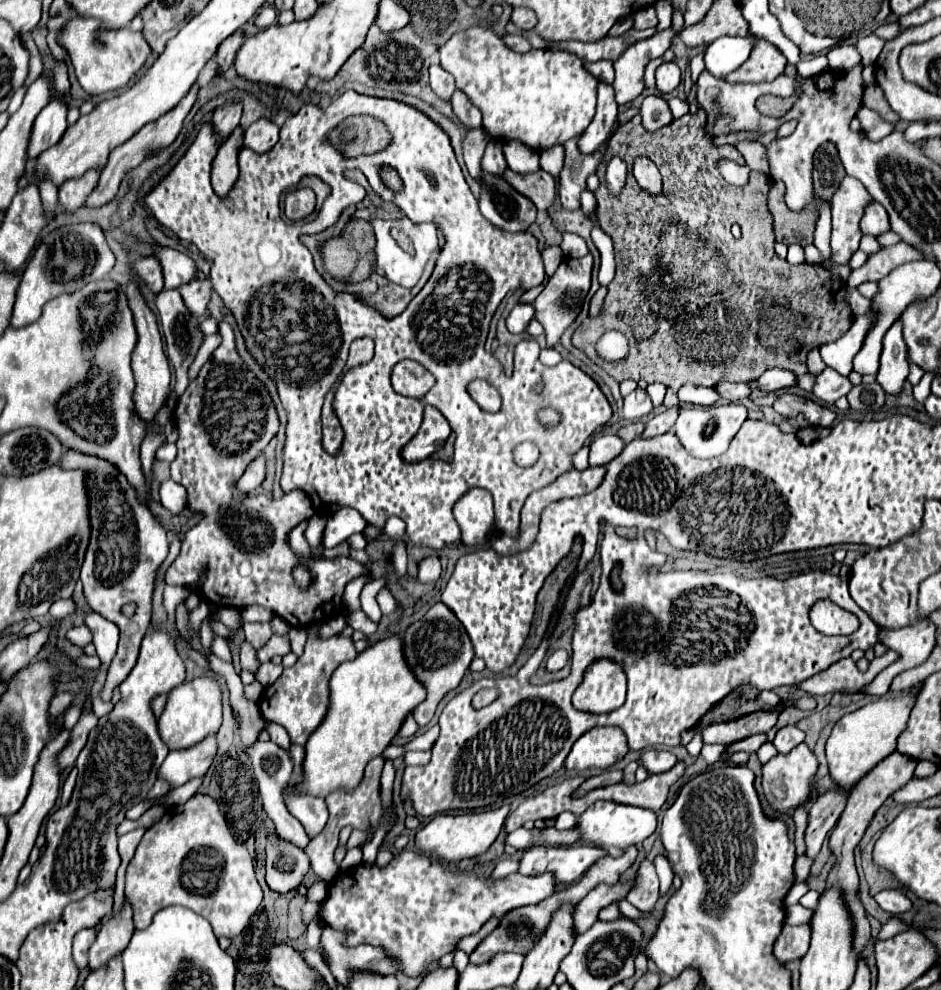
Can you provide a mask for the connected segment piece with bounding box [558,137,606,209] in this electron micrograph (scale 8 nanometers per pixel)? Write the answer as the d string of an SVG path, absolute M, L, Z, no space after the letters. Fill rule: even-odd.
M578 137L568 139L564 147L566 161L558 177L558 197L564 209L580 209L580 193L586 189L586 177L596 171L606 147L600 147L596 153L582 155L578 149Z

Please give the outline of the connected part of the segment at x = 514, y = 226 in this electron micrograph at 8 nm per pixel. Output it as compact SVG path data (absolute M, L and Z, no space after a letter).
M484 171L484 177L480 177L478 183L480 183L478 209L490 223L494 223L496 227L500 227L504 231L524 231L530 227L530 223L534 223L536 207L532 205L532 201L528 201L528 197L516 193L500 175L488 175L488 171Z

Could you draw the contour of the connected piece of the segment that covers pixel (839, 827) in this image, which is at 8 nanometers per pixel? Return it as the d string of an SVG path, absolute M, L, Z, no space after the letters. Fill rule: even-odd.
M894 751L892 755L888 755L880 765L876 765L854 789L852 789L852 793L850 793L850 797L848 797L848 805L846 805L846 809L844 809L844 813L840 815L840 821L836 823L836 827L832 829L832 833L830 833L830 849L832 849L832 853L834 853L834 857L836 857L836 863L834 863L834 867L830 869L830 873L828 873L828 879L826 879L826 889L824 889L824 893L828 891L828 889L832 889L832 887L838 887L840 889L840 893L842 893L842 897L844 897L844 903L848 905L848 911L850 911L850 917L852 917L852 923L854 923L854 929L852 929L852 941L854 941L854 953L856 953L856 959L860 961L860 959L864 959L866 957L866 947L868 947L868 943L872 941L872 935L870 935L870 925L868 925L868 919L866 919L866 913L864 913L864 907L862 907L862 903L860 903L860 899L858 899L858 875L856 875L856 867L854 867L854 847L858 845L858 841L860 841L860 837L864 835L864 831L866 831L866 827L868 827L868 823L870 823L870 819L872 819L872 815L876 813L876 809L894 793L894 791L898 791L904 783L908 783L912 777L914 777L914 769L916 769L916 765L918 765L918 761L916 759L912 759L912 757L908 757L908 755L902 755L902 753L898 753L898 751Z

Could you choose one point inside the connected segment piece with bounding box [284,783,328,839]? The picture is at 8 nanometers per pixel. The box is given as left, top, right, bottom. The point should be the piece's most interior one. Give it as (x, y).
(311, 811)

